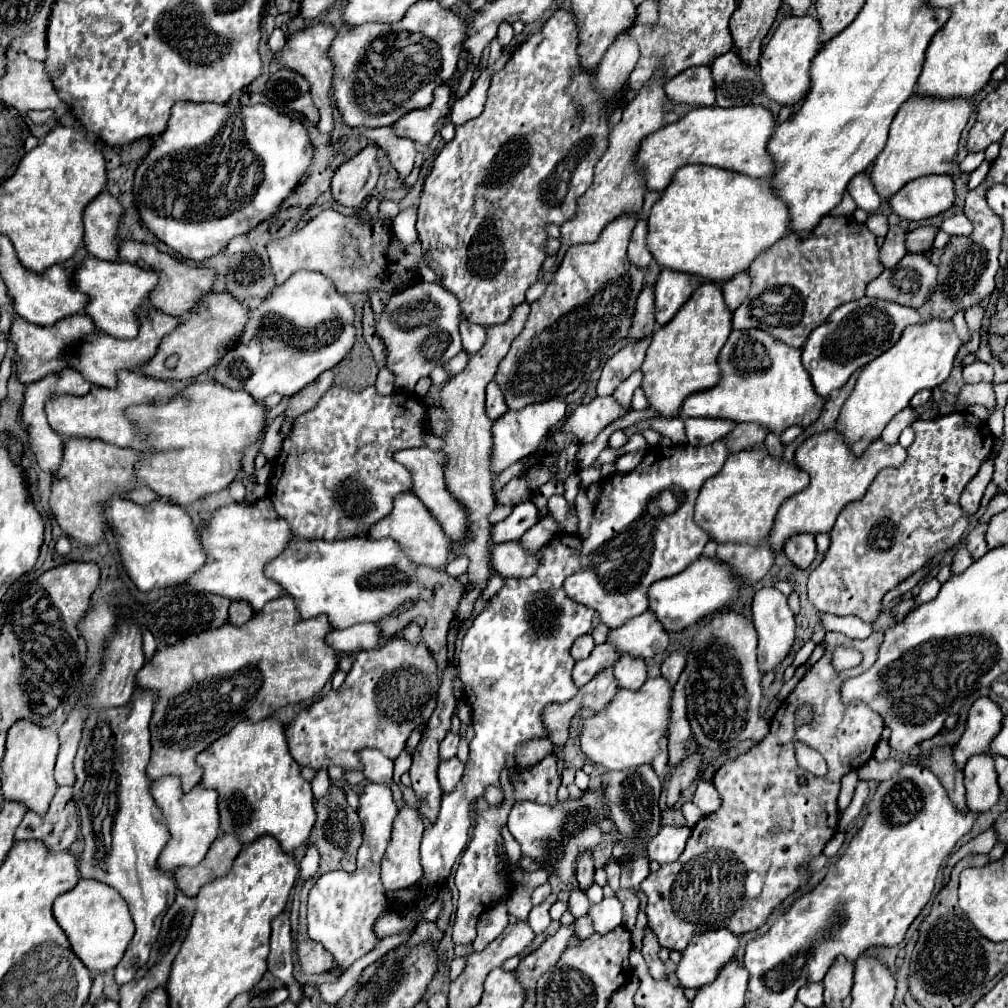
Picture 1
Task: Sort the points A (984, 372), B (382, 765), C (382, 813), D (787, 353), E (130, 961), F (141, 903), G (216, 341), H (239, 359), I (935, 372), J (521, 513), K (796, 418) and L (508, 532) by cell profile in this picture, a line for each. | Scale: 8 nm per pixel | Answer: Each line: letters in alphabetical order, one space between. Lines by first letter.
A
B
C
D K
E F
G
H
I
J L

